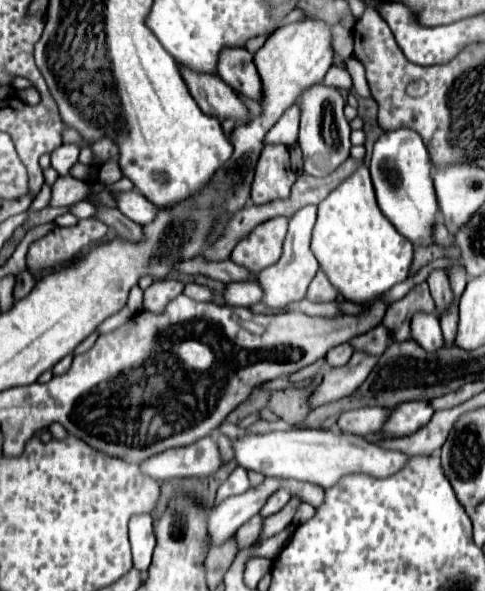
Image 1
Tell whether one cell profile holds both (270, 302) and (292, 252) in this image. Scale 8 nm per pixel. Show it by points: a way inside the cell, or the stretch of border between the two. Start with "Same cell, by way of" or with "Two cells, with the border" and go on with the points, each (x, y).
Same cell, by way of (279, 276)

